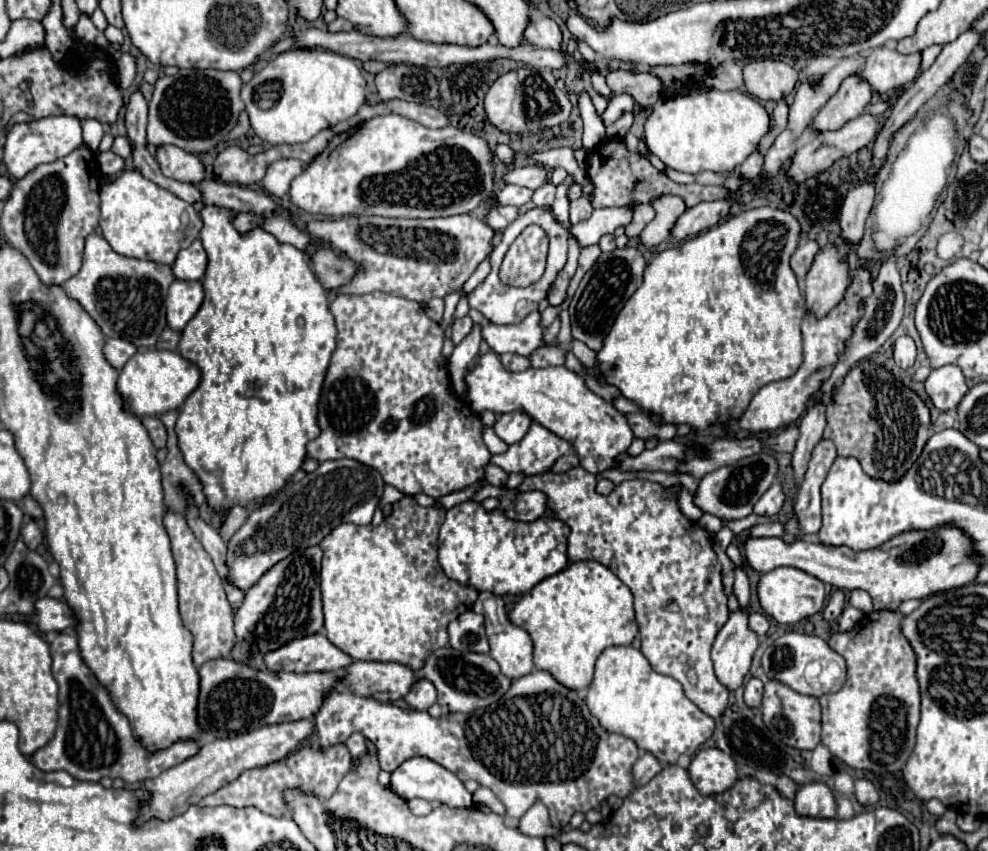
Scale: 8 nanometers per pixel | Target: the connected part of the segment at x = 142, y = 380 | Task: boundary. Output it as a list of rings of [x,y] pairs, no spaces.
[[[147,350],[137,352],[119,372],[117,392],[123,398],[125,412],[133,416],[159,416],[169,410],[177,410],[185,402],[185,398],[199,386],[199,380],[199,368],[181,358],[177,352]]]

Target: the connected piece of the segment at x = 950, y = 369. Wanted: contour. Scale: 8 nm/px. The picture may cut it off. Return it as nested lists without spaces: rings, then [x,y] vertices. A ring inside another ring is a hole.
[[[941,366],[937,370],[931,370],[929,378],[925,380],[925,390],[933,406],[945,412],[945,410],[957,410],[959,402],[963,400],[969,388],[957,366]]]

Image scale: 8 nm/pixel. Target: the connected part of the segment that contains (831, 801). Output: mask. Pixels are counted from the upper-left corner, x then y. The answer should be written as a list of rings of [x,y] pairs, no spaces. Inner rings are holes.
[[[809,782],[797,790],[795,810],[801,816],[813,818],[835,818],[835,798],[825,782]]]

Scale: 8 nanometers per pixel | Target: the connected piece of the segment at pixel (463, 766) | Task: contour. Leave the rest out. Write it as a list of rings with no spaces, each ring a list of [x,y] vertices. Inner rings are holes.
[[[535,670],[515,680],[505,698],[501,698],[493,706],[475,710],[471,714],[447,714],[441,718],[433,718],[429,716],[429,712],[403,710],[393,704],[379,704],[373,698],[357,696],[353,692],[335,690],[325,700],[325,706],[321,706],[321,710],[317,712],[315,726],[321,740],[321,748],[345,744],[353,732],[361,732],[367,740],[375,744],[381,770],[385,772],[397,770],[405,760],[425,756],[457,774],[457,778],[463,782],[475,778],[481,786],[491,788],[491,792],[503,802],[503,806],[507,808],[507,826],[519,826],[521,816],[537,800],[541,800],[549,810],[553,826],[561,830],[569,824],[575,812],[589,812],[593,808],[599,808],[601,802],[609,796],[625,798],[635,788],[631,770],[639,758],[637,744],[631,738],[607,732],[599,724],[599,720],[589,712],[579,692],[565,688],[549,672],[543,670]]]

